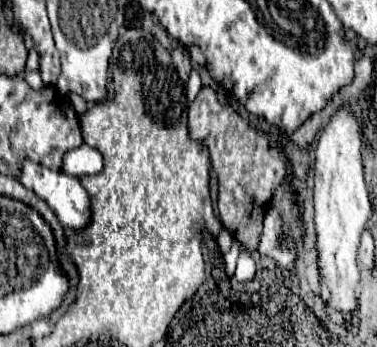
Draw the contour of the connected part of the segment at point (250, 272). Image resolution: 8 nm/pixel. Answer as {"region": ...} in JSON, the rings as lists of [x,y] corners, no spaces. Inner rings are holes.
{"region":[[[241,251],[241,257],[237,261],[237,271],[235,271],[235,279],[237,281],[251,281],[255,277],[255,271],[257,271],[257,265],[255,265],[255,259],[251,257],[249,251]]]}

